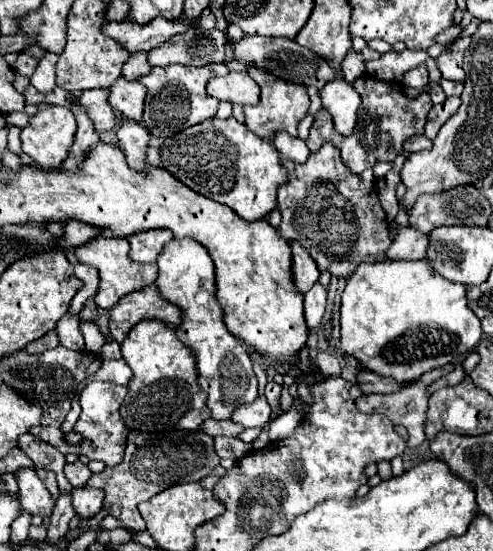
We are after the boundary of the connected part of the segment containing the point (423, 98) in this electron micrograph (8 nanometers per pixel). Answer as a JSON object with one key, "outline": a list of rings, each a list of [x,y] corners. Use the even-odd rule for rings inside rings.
{"outline":[[[369,75],[359,77],[355,81],[355,89],[363,97],[363,103],[359,105],[357,127],[355,127],[353,135],[349,135],[349,137],[339,135],[333,129],[333,123],[331,123],[331,117],[327,115],[327,111],[319,109],[305,143],[311,151],[319,151],[321,145],[327,141],[333,143],[341,151],[341,159],[351,169],[351,173],[361,173],[361,171],[373,167],[377,161],[391,163],[399,155],[403,141],[407,141],[413,135],[421,135],[423,127],[427,123],[427,113],[433,107],[433,103],[427,93],[421,93],[417,99],[407,99],[395,83],[379,81]]]}

